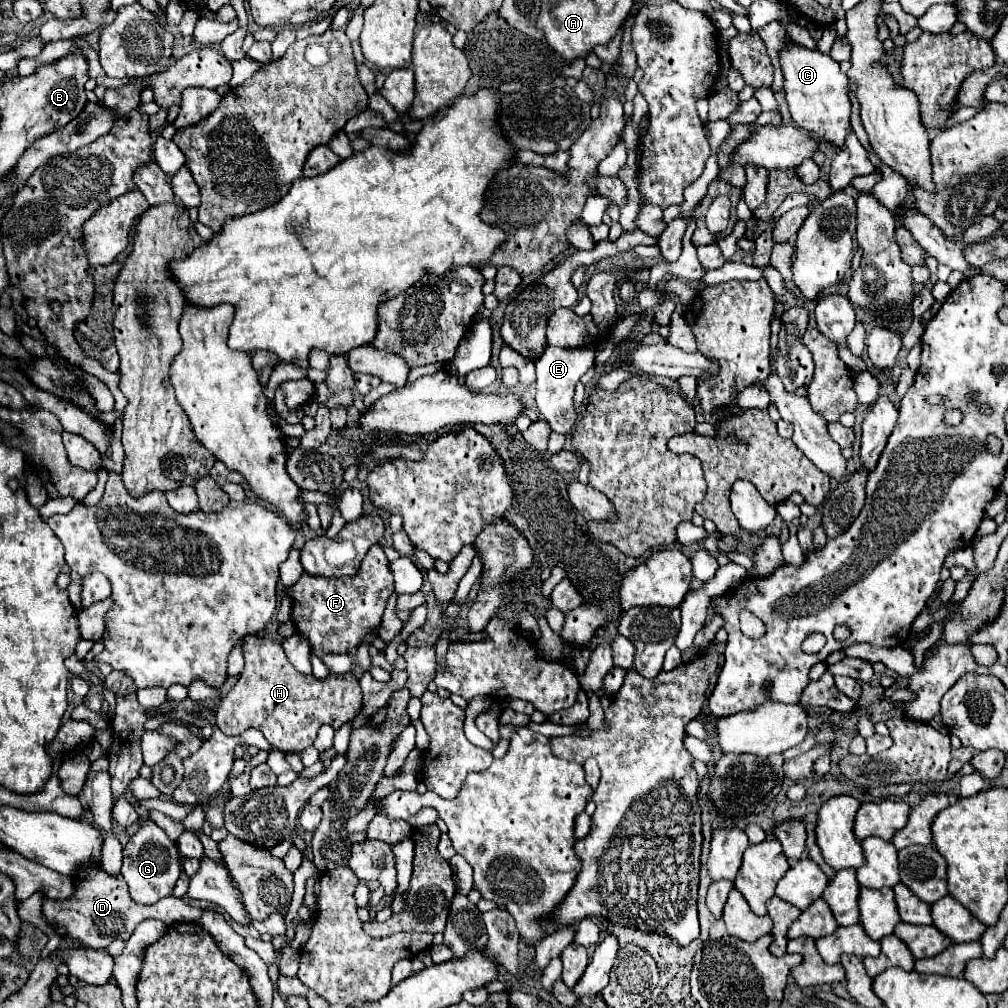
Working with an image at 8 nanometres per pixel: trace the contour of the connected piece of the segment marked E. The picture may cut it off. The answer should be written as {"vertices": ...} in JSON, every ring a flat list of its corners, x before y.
{"vertices":[[546,346,544,354,536,360,536,376,538,376,536,408,554,432,560,432,560,434,572,432,578,418,574,408,574,386,592,364,594,364,594,352,586,352,580,348,554,348,554,346]]}

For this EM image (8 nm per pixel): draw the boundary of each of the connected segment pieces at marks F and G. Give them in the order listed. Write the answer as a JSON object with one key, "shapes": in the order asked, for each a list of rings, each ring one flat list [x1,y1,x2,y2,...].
{"shapes":[[[374,544,354,576,330,580,302,574,302,578,292,588,288,588,286,594,294,600,292,620,296,622,298,632,306,636,306,640,312,644,312,652,320,656,324,652,348,654,354,650,360,644,360,638,382,622,386,600,392,590,394,578,390,576,388,560,382,546]],[[150,818,140,824,138,832,130,838,124,848,122,876,130,886,130,896,138,904,154,904,166,896,172,896,176,880,180,878,180,852,176,842,172,842,166,832,156,826]]]}

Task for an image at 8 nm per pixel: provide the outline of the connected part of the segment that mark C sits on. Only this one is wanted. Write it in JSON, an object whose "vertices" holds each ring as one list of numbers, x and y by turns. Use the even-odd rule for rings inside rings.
{"vertices":[[788,44,780,54,780,64,784,70,784,90,792,120,808,134,842,148,844,136,850,132,850,98,848,76,840,70,840,64,828,54,808,50,800,44]]}

